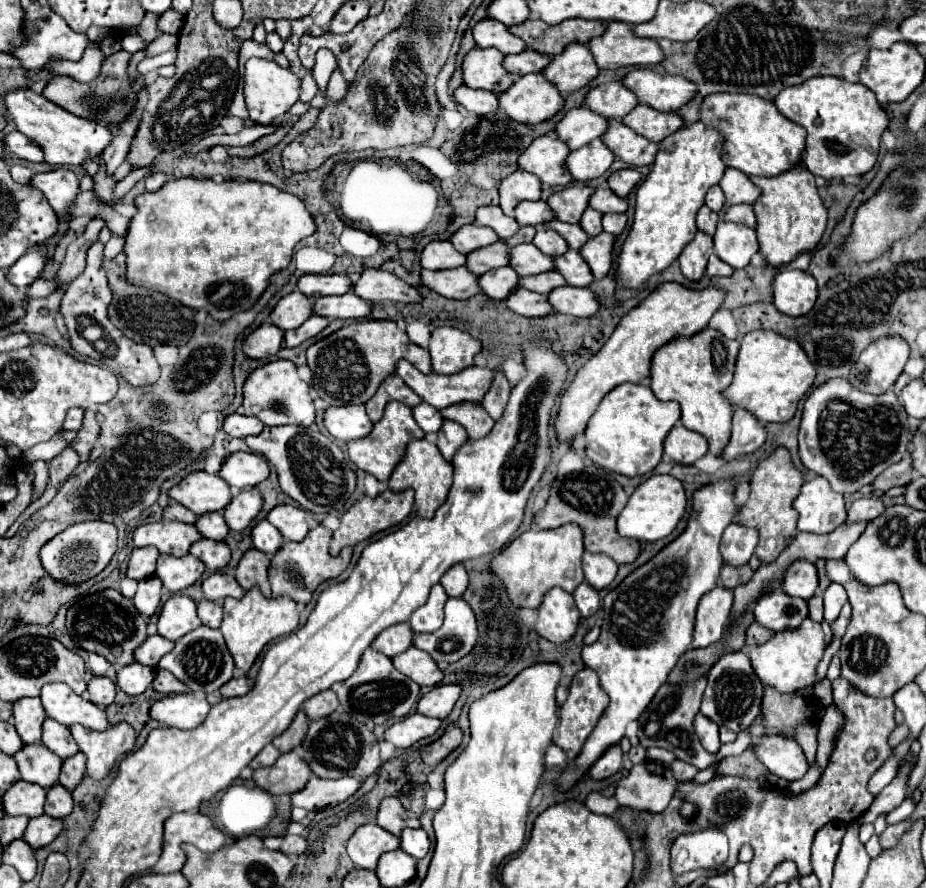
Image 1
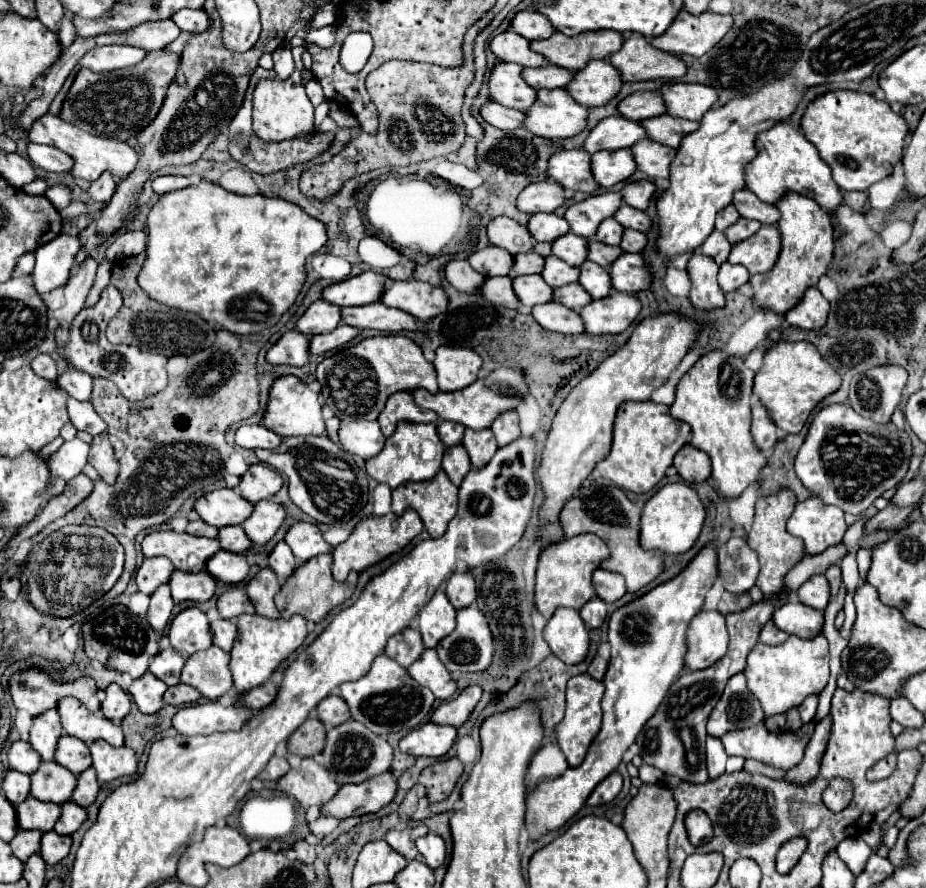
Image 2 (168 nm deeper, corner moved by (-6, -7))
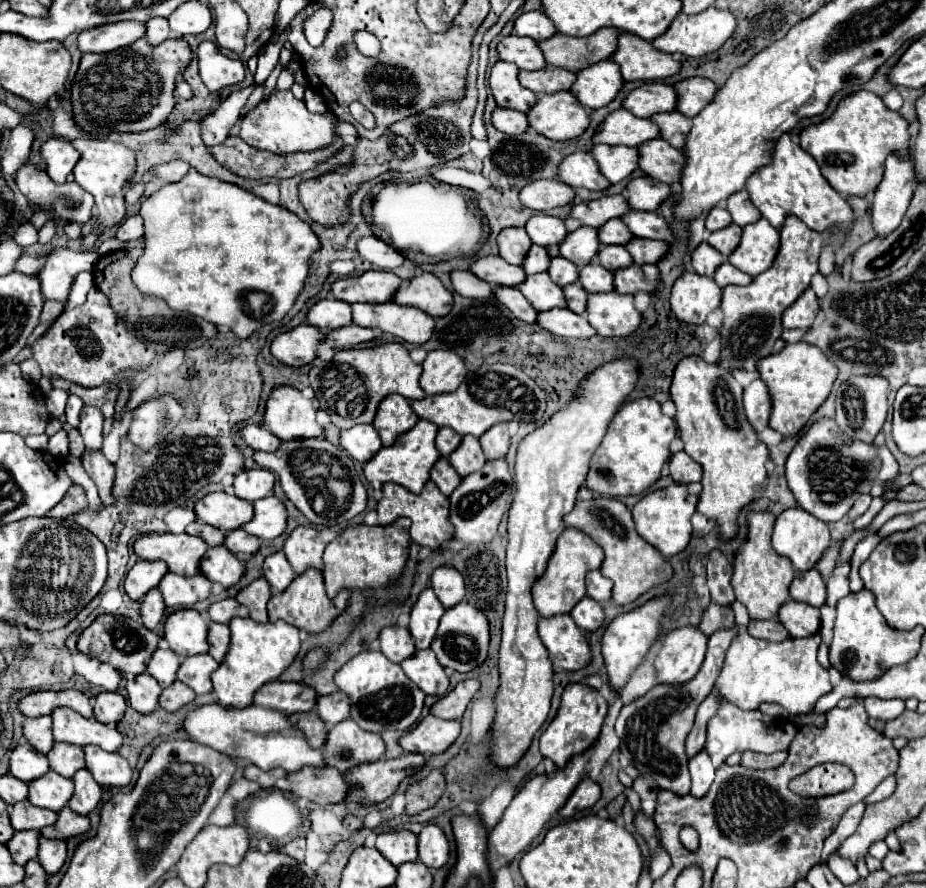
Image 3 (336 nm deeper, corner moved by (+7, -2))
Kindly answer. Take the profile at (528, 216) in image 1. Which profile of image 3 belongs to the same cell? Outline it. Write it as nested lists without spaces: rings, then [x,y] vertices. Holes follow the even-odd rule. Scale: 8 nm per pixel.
[[[536,214],[526,222],[526,232],[532,238],[534,244],[538,246],[550,246],[550,244],[560,244],[564,240],[566,226],[564,220],[548,216],[548,214]]]

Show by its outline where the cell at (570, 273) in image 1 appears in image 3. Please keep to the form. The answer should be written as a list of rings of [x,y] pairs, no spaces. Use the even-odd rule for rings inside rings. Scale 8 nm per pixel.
[[[590,262],[590,266],[580,268],[578,282],[588,292],[610,292],[612,288],[612,272],[602,268],[598,262]]]

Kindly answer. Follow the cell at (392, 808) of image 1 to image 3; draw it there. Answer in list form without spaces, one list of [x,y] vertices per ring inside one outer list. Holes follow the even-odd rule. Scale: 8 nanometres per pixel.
[[[388,830],[380,832],[376,840],[376,848],[390,860],[394,866],[402,862],[414,862],[416,854],[416,834],[410,830]]]

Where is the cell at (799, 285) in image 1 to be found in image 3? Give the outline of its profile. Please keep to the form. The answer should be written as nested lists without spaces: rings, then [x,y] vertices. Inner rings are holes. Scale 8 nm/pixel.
[[[806,288],[798,300],[786,308],[784,316],[782,316],[782,326],[784,328],[800,328],[800,330],[808,330],[818,314],[818,298],[812,292],[812,288]]]

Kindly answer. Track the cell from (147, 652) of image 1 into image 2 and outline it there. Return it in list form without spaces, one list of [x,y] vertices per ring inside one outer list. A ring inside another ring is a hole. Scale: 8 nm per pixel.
[[[169,647],[169,649],[165,649],[165,651],[161,651],[159,655],[153,657],[149,671],[157,679],[165,681],[171,687],[171,685],[179,683],[179,675],[181,675],[183,665],[185,665],[183,655],[179,655],[179,651],[175,651],[173,647]]]

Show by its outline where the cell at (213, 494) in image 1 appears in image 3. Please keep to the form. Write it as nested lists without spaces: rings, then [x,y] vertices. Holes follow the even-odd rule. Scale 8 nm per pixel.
[[[228,492],[206,494],[194,504],[194,512],[198,520],[216,526],[224,532],[240,528],[254,516],[254,508],[250,502]]]

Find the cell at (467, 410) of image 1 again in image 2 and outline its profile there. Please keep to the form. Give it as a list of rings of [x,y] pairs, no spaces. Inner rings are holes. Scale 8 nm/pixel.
[[[465,431],[463,447],[469,453],[473,469],[485,467],[497,451],[497,443],[491,431]]]

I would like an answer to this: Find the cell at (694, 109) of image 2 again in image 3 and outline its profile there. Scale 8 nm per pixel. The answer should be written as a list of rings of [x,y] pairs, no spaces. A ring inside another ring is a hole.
[[[686,78],[674,84],[676,90],[676,110],[682,112],[684,116],[696,116],[706,102],[712,100],[714,92],[718,90],[714,82],[710,82],[708,78]]]

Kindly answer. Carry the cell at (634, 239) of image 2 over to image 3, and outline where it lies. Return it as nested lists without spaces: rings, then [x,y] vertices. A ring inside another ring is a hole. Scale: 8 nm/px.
[[[634,236],[630,242],[626,242],[624,248],[632,254],[636,264],[656,264],[666,254],[668,244]]]

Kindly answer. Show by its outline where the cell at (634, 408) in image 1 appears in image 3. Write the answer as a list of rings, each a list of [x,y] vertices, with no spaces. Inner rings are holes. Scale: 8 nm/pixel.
[[[638,398],[626,402],[612,418],[608,432],[590,460],[586,486],[602,496],[630,496],[650,488],[658,478],[662,466],[670,458],[670,444],[676,438],[676,422],[662,414],[654,398]]]

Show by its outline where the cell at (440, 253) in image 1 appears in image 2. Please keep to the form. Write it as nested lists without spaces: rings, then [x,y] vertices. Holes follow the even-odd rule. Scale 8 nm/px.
[[[451,261],[447,267],[445,267],[445,279],[457,289],[457,291],[463,291],[463,293],[469,293],[469,295],[477,295],[477,291],[481,289],[485,277],[479,275],[471,265],[469,261]]]

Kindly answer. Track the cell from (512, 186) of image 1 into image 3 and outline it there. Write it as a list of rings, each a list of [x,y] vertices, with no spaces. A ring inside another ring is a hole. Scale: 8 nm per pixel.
[[[534,180],[520,190],[520,202],[532,210],[550,210],[556,206],[566,206],[574,198],[574,190],[562,180]]]

